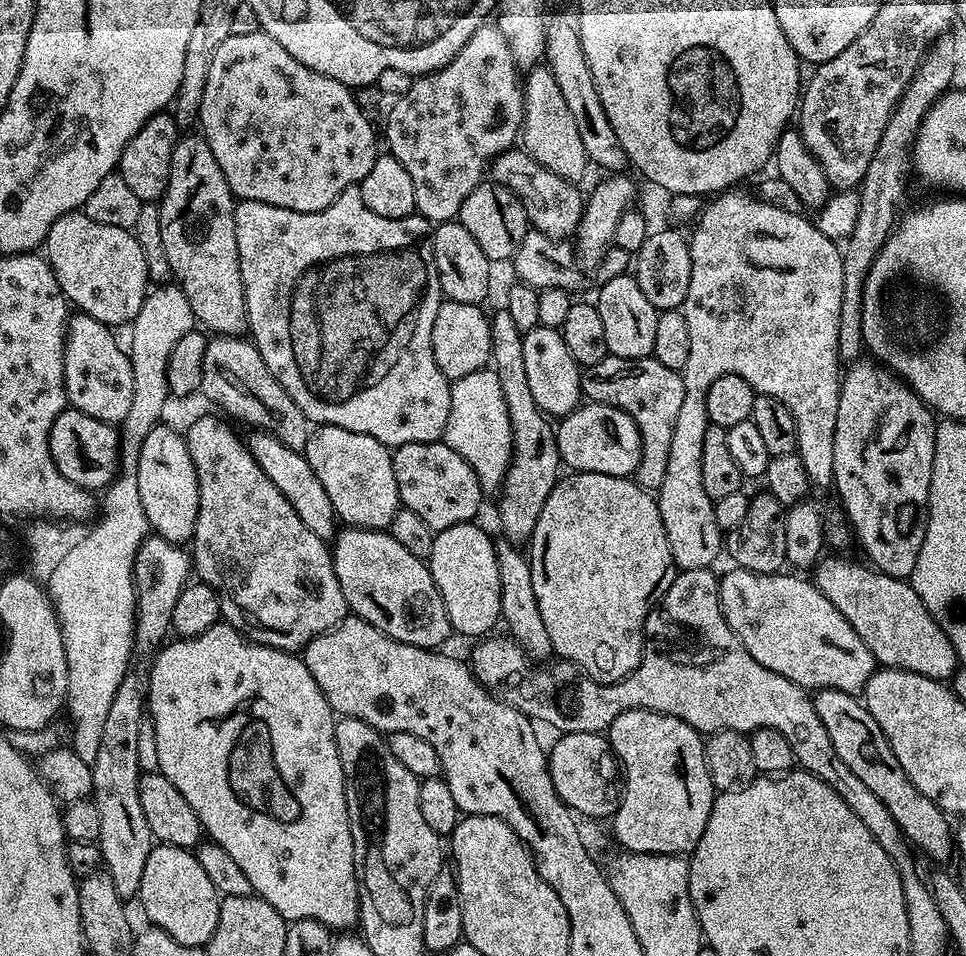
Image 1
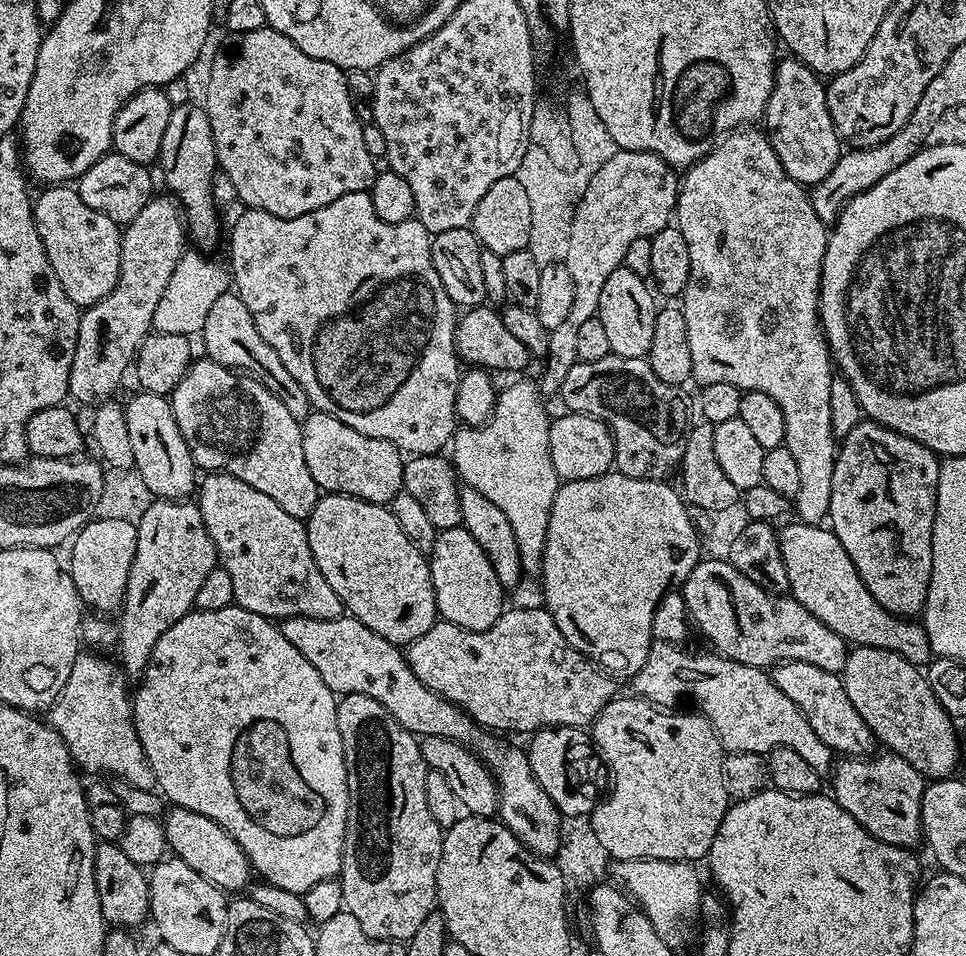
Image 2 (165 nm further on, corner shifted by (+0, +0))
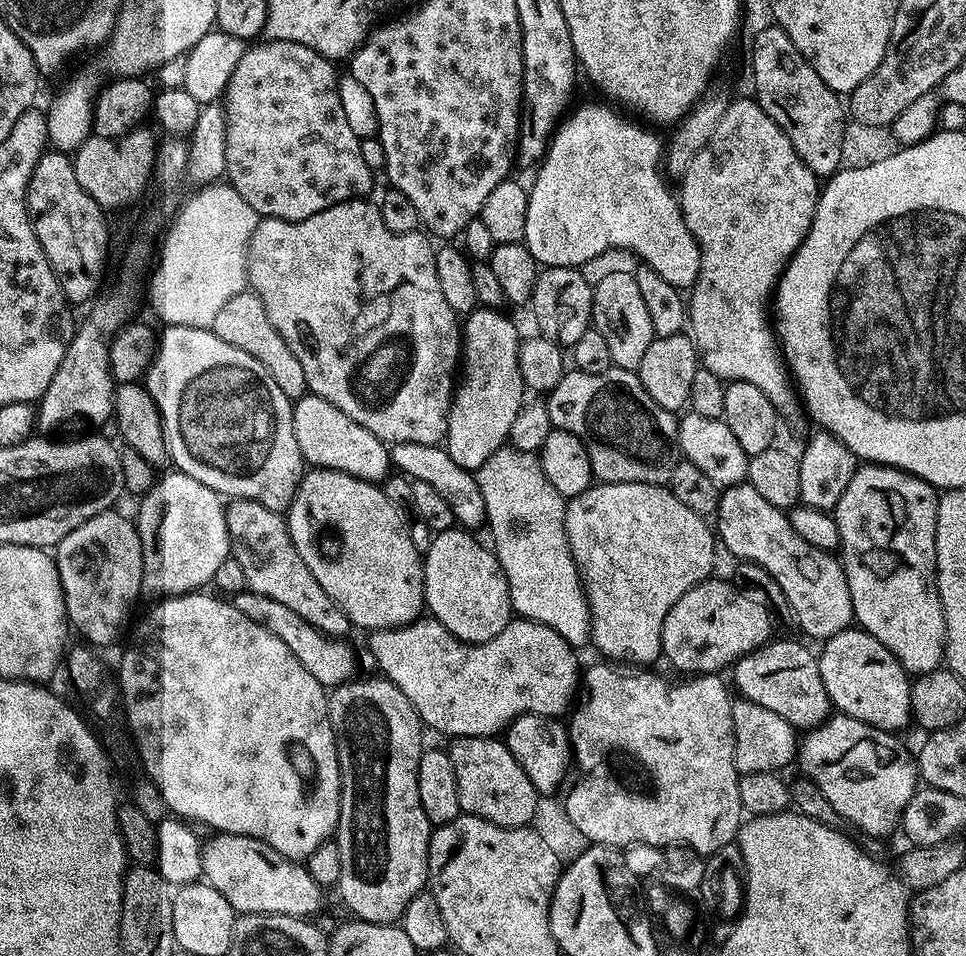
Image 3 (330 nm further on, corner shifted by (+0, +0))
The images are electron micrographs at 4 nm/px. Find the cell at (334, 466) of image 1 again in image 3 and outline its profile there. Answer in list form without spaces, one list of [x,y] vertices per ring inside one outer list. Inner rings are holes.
[[[311,394],[292,405],[294,438],[298,438],[298,450],[312,468],[333,468],[363,480],[380,482],[390,472],[390,448],[379,440],[366,426],[358,426],[350,414],[342,414],[338,406],[326,402],[326,398]]]

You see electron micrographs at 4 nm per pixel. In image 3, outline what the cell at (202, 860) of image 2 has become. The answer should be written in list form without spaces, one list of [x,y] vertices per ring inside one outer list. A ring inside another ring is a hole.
[[[216,832],[209,840],[203,841],[202,868],[204,870],[203,879],[238,914],[250,916],[298,916],[301,918],[315,917],[315,912],[324,904],[324,892],[321,881],[315,876],[311,876],[307,867],[303,863],[286,858],[278,850],[274,850],[266,842],[255,840],[252,836],[242,834],[230,834],[229,832]]]

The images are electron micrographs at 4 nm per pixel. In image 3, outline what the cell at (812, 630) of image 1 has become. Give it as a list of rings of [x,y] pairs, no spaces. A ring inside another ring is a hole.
[[[709,578],[703,580],[698,586],[686,590],[678,602],[666,614],[666,622],[662,622],[662,642],[660,651],[663,659],[669,660],[680,674],[716,674],[729,666],[735,665],[736,661],[747,652],[767,644],[774,632],[774,625],[768,616],[768,611],[754,598],[750,598],[745,592],[740,591],[735,583],[724,580]]]

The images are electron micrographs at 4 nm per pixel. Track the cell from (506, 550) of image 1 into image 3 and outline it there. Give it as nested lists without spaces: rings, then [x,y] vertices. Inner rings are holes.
[[[398,442],[391,445],[390,464],[397,473],[403,474],[409,480],[426,482],[446,502],[450,502],[450,510],[454,510],[456,524],[465,530],[476,530],[486,520],[486,502],[482,502],[482,490],[478,490],[475,475],[469,469],[458,466],[454,458],[450,458],[447,447],[440,444],[423,444],[422,442]]]

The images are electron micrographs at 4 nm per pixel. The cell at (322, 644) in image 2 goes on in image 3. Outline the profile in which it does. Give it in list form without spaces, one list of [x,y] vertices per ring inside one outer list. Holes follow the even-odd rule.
[[[251,590],[235,593],[230,603],[234,610],[246,614],[250,622],[258,622],[258,626],[267,626],[270,634],[282,638],[283,644],[290,649],[290,654],[294,654],[294,658],[298,658],[298,662],[302,662],[306,671],[314,674],[314,678],[318,678],[318,682],[324,685],[325,689],[337,688],[339,684],[346,684],[353,679],[352,667],[355,666],[356,660],[352,657],[351,646],[343,644],[343,639],[319,632],[306,622],[306,618],[298,618],[298,614],[290,610],[290,606],[282,606],[282,602],[276,601],[275,598],[266,598],[266,594],[258,594]]]

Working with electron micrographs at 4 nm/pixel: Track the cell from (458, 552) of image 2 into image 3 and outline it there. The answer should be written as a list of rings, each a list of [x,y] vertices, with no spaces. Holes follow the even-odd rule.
[[[459,526],[437,532],[430,550],[423,553],[424,603],[431,619],[442,622],[450,634],[467,644],[490,642],[514,619],[506,574],[495,551],[487,543],[475,540],[471,531]]]

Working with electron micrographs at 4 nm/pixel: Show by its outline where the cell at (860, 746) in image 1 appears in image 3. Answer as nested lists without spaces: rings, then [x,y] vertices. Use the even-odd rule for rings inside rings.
[[[769,639],[767,644],[760,648],[753,649],[752,652],[745,653],[736,661],[731,669],[732,676],[736,679],[735,691],[741,697],[758,706],[766,706],[766,710],[774,710],[778,718],[786,718],[792,727],[797,730],[811,730],[823,724],[833,711],[832,700],[826,694],[826,686],[822,682],[820,673],[820,662],[815,651],[811,652],[804,644],[799,644],[796,640],[776,640]]]

